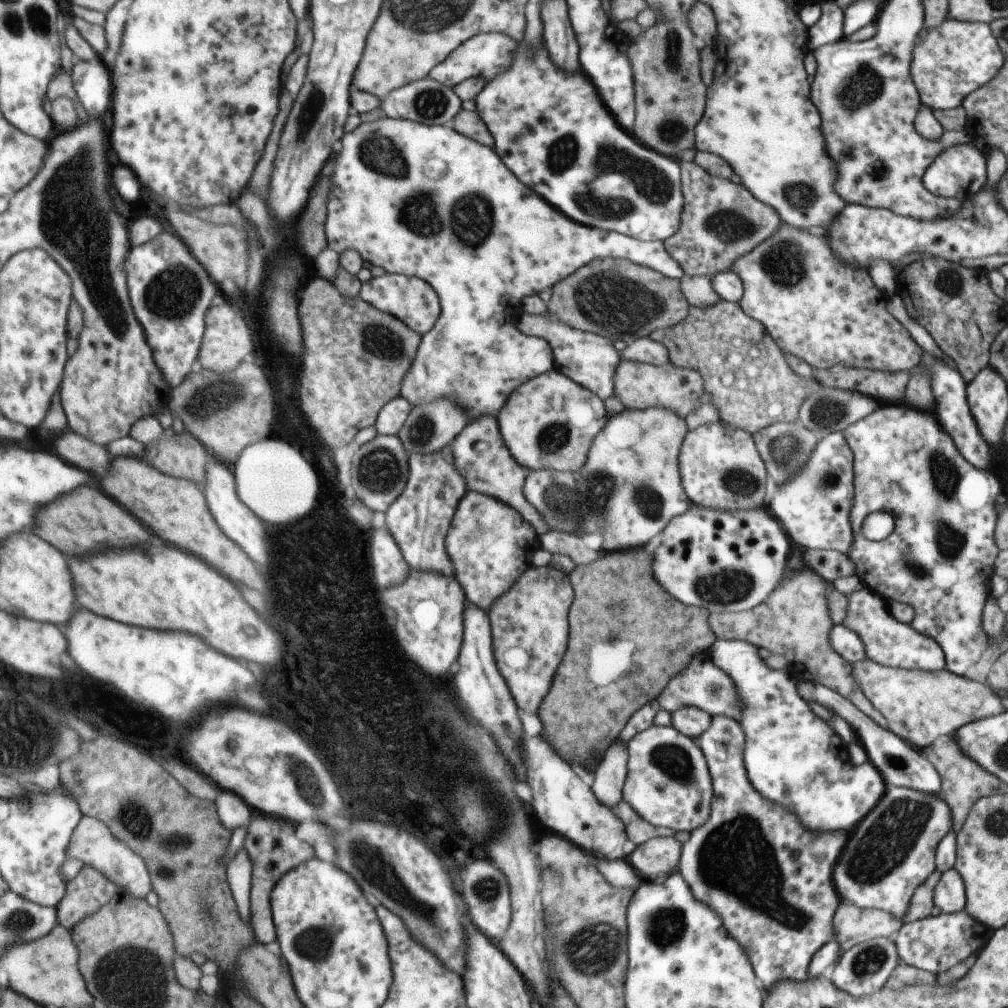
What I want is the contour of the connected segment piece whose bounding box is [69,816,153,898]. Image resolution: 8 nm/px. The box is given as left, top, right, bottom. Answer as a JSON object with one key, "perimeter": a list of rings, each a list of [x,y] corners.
{"perimeter":[[[83,818],[74,832],[69,857],[83,861],[87,866],[93,866],[103,876],[107,876],[117,888],[128,892],[133,898],[145,898],[153,891],[151,874],[146,860],[135,853],[129,845],[98,818]]]}

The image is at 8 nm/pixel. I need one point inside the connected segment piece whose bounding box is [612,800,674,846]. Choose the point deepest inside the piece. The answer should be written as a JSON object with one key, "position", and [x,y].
{"position":[636,830]}

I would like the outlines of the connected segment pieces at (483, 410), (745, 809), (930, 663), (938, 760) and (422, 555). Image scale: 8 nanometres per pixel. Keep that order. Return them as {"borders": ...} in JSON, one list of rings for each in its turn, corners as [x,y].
{"borders":[[[[379,117],[373,122],[356,125],[351,134],[346,133],[343,152],[339,152],[341,148],[338,147],[331,159],[335,170],[327,196],[329,248],[339,254],[355,250],[363,260],[382,268],[385,273],[423,280],[439,296],[438,320],[421,336],[414,361],[401,381],[400,397],[405,398],[411,408],[449,397],[464,410],[467,421],[480,415],[496,418],[516,387],[554,368],[549,346],[541,338],[520,334],[514,326],[521,314],[521,298],[553,286],[593,258],[611,256],[629,260],[677,281],[685,275],[661,241],[641,241],[614,231],[587,228],[561,216],[537,194],[531,194],[491,146],[462,136],[448,124],[425,125],[408,119]]],[[[717,714],[717,716],[711,716],[709,728],[707,728],[706,732],[703,732],[703,735],[697,736],[694,742],[701,750],[706,761],[711,780],[712,798],[710,815],[707,816],[706,823],[701,824],[694,831],[690,831],[689,838],[683,843],[682,859],[678,861],[679,875],[693,891],[695,900],[703,902],[708,909],[713,910],[719,916],[719,920],[722,920],[721,926],[723,926],[723,930],[727,932],[727,936],[731,936],[737,942],[739,948],[743,949],[743,952],[750,960],[750,965],[753,966],[755,977],[762,982],[763,990],[769,990],[771,986],[779,984],[781,980],[803,982],[803,980],[807,980],[809,977],[807,964],[810,964],[811,956],[814,956],[815,952],[818,952],[819,948],[823,947],[823,944],[830,943],[834,936],[833,919],[835,912],[838,911],[841,898],[835,892],[833,874],[831,872],[833,872],[833,864],[835,864],[835,860],[837,860],[837,856],[839,856],[839,852],[841,852],[843,844],[845,844],[845,834],[843,832],[819,832],[819,834],[815,834],[815,832],[803,828],[803,825],[797,820],[797,816],[793,812],[789,812],[787,808],[783,808],[779,804],[773,804],[773,802],[755,792],[754,788],[751,788],[751,784],[746,777],[746,770],[743,768],[745,733],[734,715]]],[[[862,588],[851,594],[845,594],[846,614],[841,626],[853,630],[861,644],[863,654],[869,661],[898,667],[901,669],[916,669],[921,671],[939,671],[944,669],[944,655],[941,648],[933,640],[915,632],[910,625],[901,624],[889,612],[889,605],[877,593]]],[[[953,735],[939,737],[933,744],[923,748],[921,753],[939,774],[942,799],[949,808],[952,819],[951,828],[953,828],[953,832],[957,833],[963,826],[963,820],[967,818],[967,814],[969,814],[975,800],[994,794],[1001,782],[983,766],[979,766],[975,760],[969,760],[969,756],[965,756],[965,752],[959,750],[957,740],[953,738]]],[[[449,445],[433,453],[408,455],[407,460],[408,476],[405,479],[404,490],[385,512],[385,529],[389,531],[390,538],[399,548],[403,561],[413,571],[434,573],[441,577],[453,577],[454,569],[444,550],[444,537],[457,504],[467,491],[466,483],[454,468]]]]}

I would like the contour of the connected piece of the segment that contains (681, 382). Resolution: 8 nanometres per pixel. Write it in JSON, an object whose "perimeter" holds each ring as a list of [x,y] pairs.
{"perimeter":[[[619,360],[614,373],[614,396],[624,408],[644,410],[645,408],[667,408],[677,412],[679,418],[687,417],[689,412],[699,408],[699,396],[703,393],[702,378],[691,368],[681,368],[672,363],[654,366],[631,360]]]}

